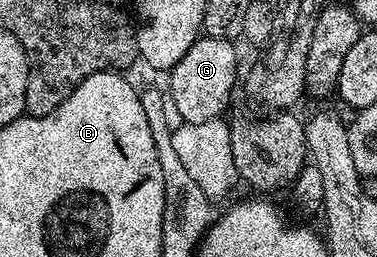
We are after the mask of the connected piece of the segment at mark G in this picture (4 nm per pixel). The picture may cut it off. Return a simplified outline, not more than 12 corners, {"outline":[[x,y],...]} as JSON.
{"outline":[[200,36],[169,71],[188,124],[225,115],[239,85],[229,38]]}

